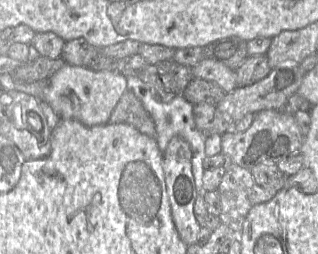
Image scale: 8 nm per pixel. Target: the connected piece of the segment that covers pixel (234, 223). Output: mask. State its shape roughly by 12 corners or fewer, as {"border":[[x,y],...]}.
{"border":[[232,163],[218,193],[221,223],[240,235],[251,208],[278,191]]}

